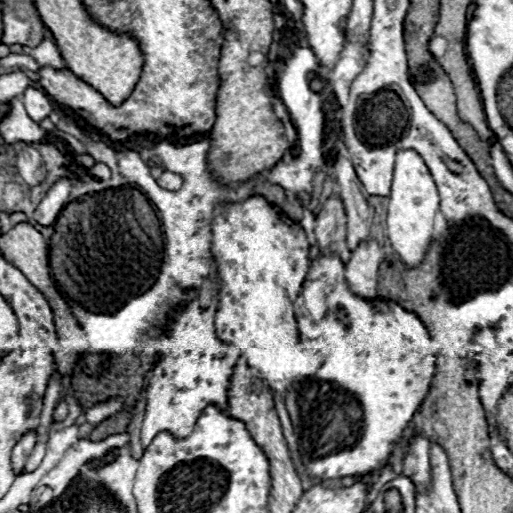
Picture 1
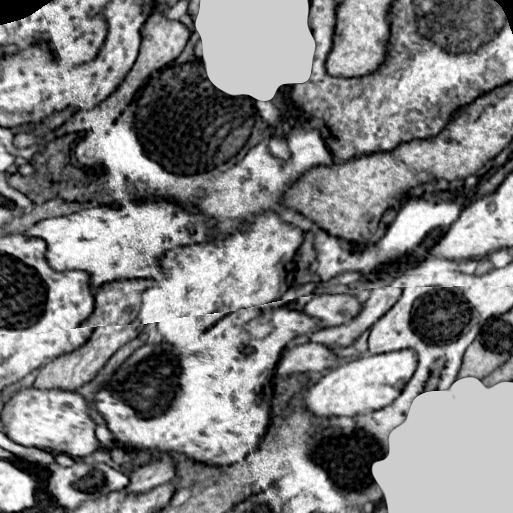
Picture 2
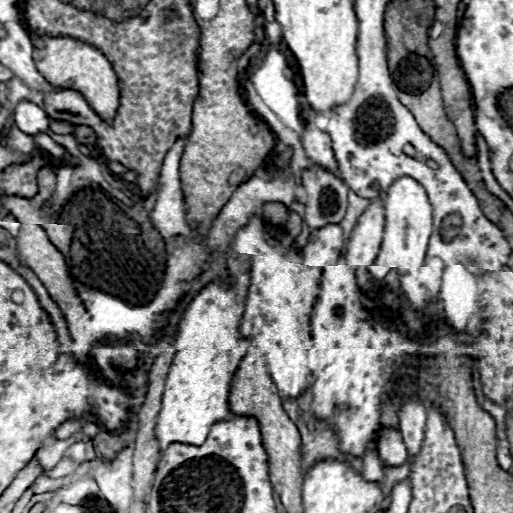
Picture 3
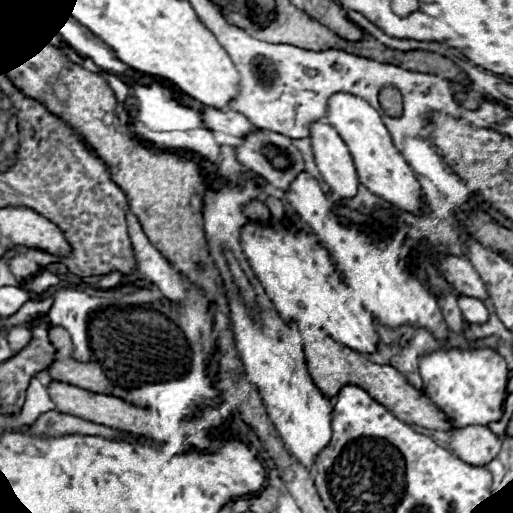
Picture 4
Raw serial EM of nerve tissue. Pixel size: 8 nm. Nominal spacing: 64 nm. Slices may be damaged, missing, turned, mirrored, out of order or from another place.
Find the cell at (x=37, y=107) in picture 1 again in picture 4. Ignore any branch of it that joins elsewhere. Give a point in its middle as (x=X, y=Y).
(x=7, y=300)

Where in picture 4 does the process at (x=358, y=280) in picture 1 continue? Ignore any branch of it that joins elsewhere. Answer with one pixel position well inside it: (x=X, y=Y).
(x=334, y=159)

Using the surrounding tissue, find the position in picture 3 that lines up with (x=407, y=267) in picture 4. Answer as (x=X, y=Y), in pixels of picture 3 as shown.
(x=372, y=365)

